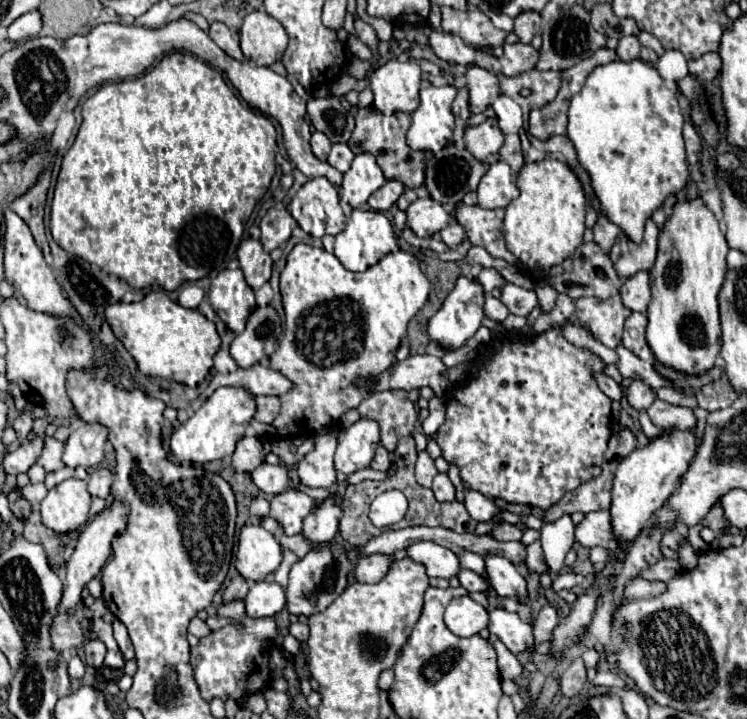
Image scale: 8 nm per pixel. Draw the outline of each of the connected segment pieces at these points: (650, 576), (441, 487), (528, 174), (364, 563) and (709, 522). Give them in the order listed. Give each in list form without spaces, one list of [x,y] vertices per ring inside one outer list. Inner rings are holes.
[[[663,558],[655,565],[643,570],[640,574],[640,578],[649,581],[661,580],[668,582],[675,574],[680,572],[681,569],[681,565],[676,560]]]
[[[437,474],[435,480],[433,480],[431,490],[433,490],[433,494],[435,494],[435,498],[439,502],[451,502],[451,500],[455,500],[455,496],[453,496],[453,484],[447,478],[447,474]]]
[[[545,158],[525,164],[517,174],[519,196],[505,208],[507,248],[529,268],[551,268],[561,264],[583,242],[587,198],[581,182],[561,160]]]
[[[385,554],[363,556],[363,558],[359,558],[359,562],[357,562],[355,570],[353,570],[353,578],[357,582],[375,584],[389,572],[393,562],[395,562],[395,558],[393,556],[385,556]]]
[[[715,504],[713,506],[713,510],[701,520],[701,524],[703,526],[707,526],[707,528],[711,528],[713,532],[721,532],[723,528],[727,528],[729,526],[729,522],[723,518],[723,512],[721,512],[721,508]]]

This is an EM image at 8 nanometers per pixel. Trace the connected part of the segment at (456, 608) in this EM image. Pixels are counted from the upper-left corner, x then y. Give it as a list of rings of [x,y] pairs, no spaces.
[[[469,596],[453,598],[445,610],[445,624],[455,636],[473,636],[487,628],[487,610]]]

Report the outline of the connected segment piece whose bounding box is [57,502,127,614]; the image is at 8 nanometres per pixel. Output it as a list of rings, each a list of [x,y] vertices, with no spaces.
[[[113,502],[113,504],[111,504],[109,508],[105,508],[95,520],[91,520],[89,524],[85,524],[83,532],[79,534],[77,546],[75,546],[75,550],[73,550],[69,562],[67,562],[67,574],[65,574],[67,584],[65,584],[65,588],[63,588],[63,598],[61,598],[61,602],[59,602],[59,610],[57,610],[59,614],[65,614],[67,610],[75,608],[75,604],[81,602],[81,592],[83,592],[83,588],[87,586],[89,580],[93,580],[93,578],[101,572],[103,564],[107,562],[107,558],[109,558],[109,554],[111,554],[111,540],[113,540],[113,536],[115,536],[117,532],[123,532],[125,522],[127,522],[127,508],[125,508],[125,504],[123,504],[123,502]]]

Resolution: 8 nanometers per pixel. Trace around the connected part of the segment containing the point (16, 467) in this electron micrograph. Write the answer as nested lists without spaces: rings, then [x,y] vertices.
[[[19,448],[19,450],[15,450],[15,452],[11,452],[11,454],[5,456],[3,470],[7,474],[17,476],[21,472],[27,472],[35,462],[37,462],[37,454],[21,454],[21,448]]]

